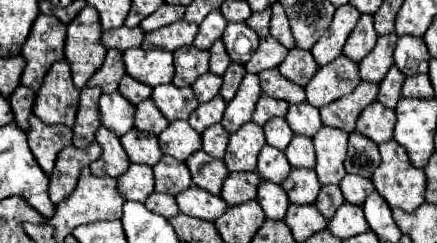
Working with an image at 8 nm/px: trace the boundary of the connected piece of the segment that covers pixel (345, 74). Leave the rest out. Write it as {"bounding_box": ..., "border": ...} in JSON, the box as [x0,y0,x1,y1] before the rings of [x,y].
{"bounding_box":[306,56,360,108],"border":[[[338,56],[326,66],[320,66],[306,86],[306,102],[314,108],[322,108],[346,94],[350,94],[360,82],[358,64],[346,56]]]}

